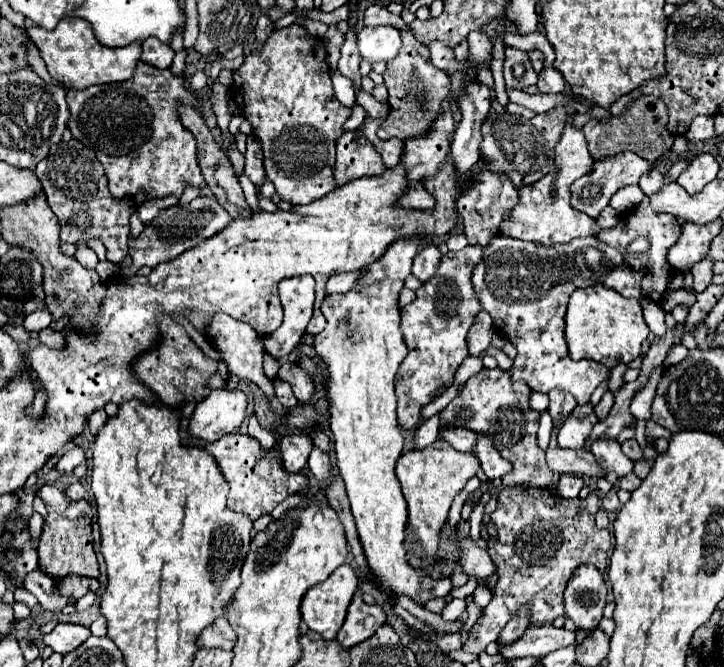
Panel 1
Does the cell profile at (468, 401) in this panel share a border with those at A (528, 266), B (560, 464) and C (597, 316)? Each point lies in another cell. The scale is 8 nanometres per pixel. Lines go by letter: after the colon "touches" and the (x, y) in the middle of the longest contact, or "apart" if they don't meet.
A: touches (518, 381)
B: touches (546, 462)
C: apart

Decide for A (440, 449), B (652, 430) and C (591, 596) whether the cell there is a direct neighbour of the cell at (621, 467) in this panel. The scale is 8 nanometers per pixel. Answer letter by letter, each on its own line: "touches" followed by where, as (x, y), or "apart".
A: apart
B: apart
C: apart

